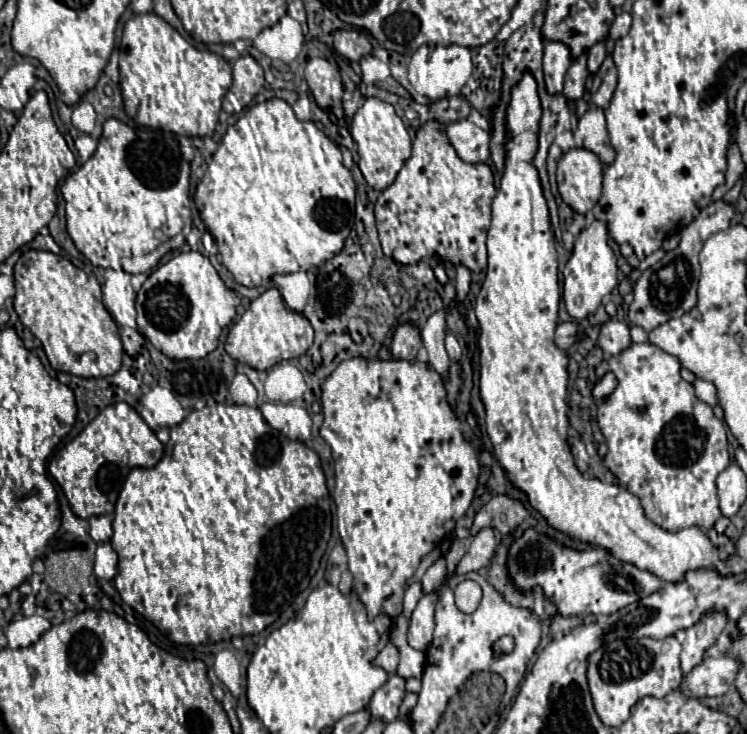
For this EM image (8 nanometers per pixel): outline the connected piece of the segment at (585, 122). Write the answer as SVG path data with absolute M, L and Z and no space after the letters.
M590 107L584 117L580 117L578 127L574 131L574 141L576 147L588 149L598 155L604 165L610 165L614 161L614 149L610 147L604 111L600 107Z

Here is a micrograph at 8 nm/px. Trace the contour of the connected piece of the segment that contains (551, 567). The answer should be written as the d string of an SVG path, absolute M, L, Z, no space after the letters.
M536 529L524 531L522 537L512 543L508 551L508 569L518 589L532 591L534 587L542 587L544 595L556 603L562 615L610 615L662 587L656 575L618 561L600 547L592 547L590 551L566 549Z

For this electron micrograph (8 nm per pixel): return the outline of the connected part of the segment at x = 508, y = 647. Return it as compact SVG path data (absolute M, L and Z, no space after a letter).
M508 635L506 637L500 637L496 641L496 649L494 649L494 657L500 657L500 655L506 655L514 649L514 639L510 639Z

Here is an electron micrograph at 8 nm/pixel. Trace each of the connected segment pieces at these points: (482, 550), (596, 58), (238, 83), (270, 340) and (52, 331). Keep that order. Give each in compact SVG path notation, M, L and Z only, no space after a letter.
M490 529L480 531L472 539L472 545L466 551L466 555L462 557L462 561L458 563L456 573L468 573L468 571L478 571L482 567L488 567L492 557L494 557L494 551L496 551L496 535L494 535L494 531L490 531Z
M596 43L596 45L588 51L588 71L590 71L590 75L594 75L594 73L600 69L604 57L606 57L604 43Z
M242 55L234 63L232 77L234 81L224 97L222 109L231 114L239 114L264 87L264 71L254 57Z
M268 289L250 303L242 319L230 329L226 339L226 353L256 371L266 371L280 361L304 355L312 345L312 339L314 331L310 321L302 313L288 311L282 303L282 295L278 293L278 289Z
M28 249L13 270L14 310L20 321L42 341L50 367L78 377L114 375L122 365L118 327L102 305L100 283L50 251Z

